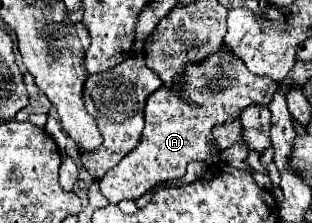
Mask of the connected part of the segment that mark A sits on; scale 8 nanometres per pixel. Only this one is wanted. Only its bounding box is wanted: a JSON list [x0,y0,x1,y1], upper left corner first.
[98,46,278,204]

